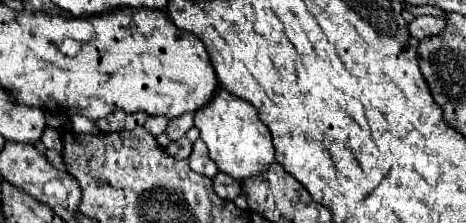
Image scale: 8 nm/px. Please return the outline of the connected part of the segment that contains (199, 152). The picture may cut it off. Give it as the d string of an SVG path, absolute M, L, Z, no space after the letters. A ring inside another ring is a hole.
M196 140L194 142L192 154L190 154L190 166L192 166L194 172L204 174L204 176L210 176L210 178L214 178L218 174L218 166L214 166L214 162L210 160L208 150L206 150L206 144L202 140Z

